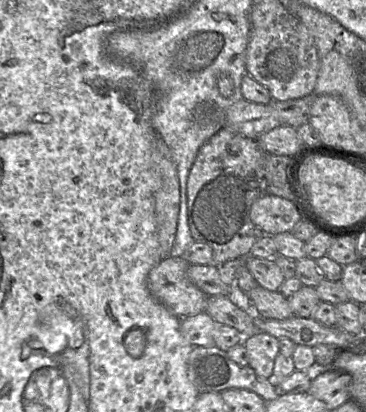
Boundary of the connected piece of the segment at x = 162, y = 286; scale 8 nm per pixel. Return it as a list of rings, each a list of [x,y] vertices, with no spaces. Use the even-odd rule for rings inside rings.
[[[183,257],[162,259],[148,274],[150,293],[178,318],[205,312],[208,296],[188,278],[190,263]]]

